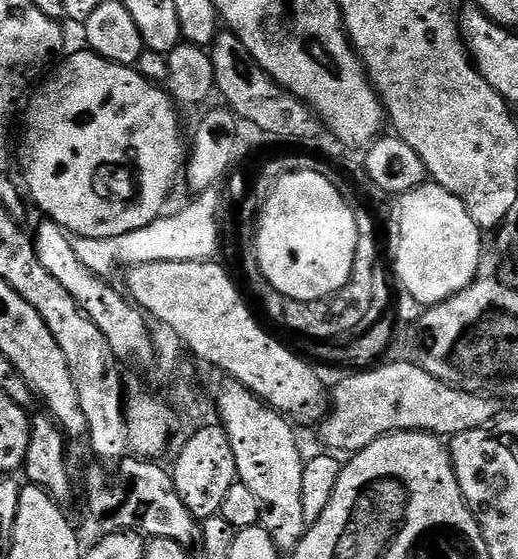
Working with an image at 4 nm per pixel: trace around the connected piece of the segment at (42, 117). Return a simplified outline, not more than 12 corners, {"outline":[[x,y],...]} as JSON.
{"outline":[[82,49],[23,111],[24,186],[83,238],[160,219],[179,107]]}

